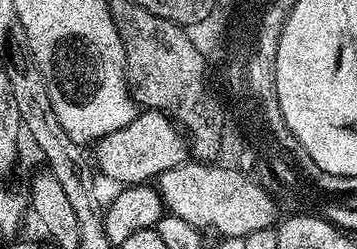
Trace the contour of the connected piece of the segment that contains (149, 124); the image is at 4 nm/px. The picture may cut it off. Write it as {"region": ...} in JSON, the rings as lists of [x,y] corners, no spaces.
{"region":[[[142,110],[123,129],[109,133],[95,144],[95,167],[102,176],[114,179],[117,185],[149,183],[167,169],[186,162],[187,140],[176,123],[162,111]]]}

